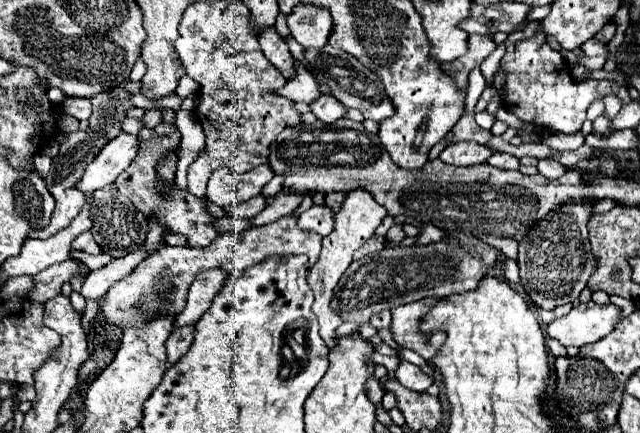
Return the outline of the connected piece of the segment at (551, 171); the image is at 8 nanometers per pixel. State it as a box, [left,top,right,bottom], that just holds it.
[536,160,566,178]

